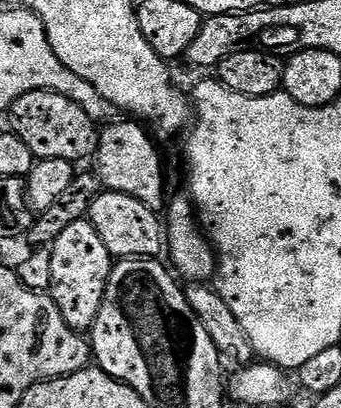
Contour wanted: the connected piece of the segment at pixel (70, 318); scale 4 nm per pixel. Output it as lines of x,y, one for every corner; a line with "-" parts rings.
89,219
72,223
49,246
52,255
51,279
48,296
60,307
60,315
64,315
64,323
79,331
89,330
96,315
100,311
100,303
104,299
104,291
108,283
112,258
108,247
96,235
96,227
92,227

